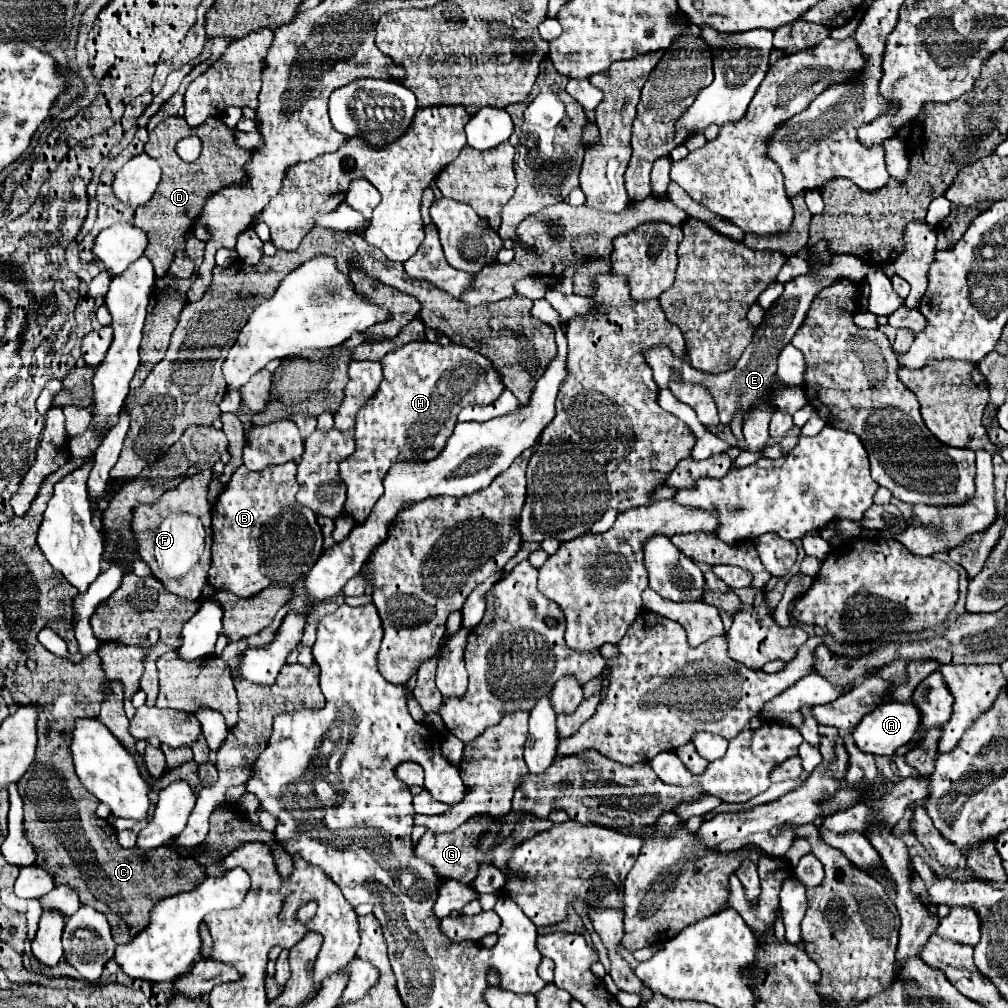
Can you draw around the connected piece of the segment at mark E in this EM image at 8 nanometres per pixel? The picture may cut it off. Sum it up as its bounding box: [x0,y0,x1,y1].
[645,255,869,425]

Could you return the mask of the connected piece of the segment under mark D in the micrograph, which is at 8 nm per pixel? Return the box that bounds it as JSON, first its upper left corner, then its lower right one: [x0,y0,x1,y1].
[135,115,249,289]

